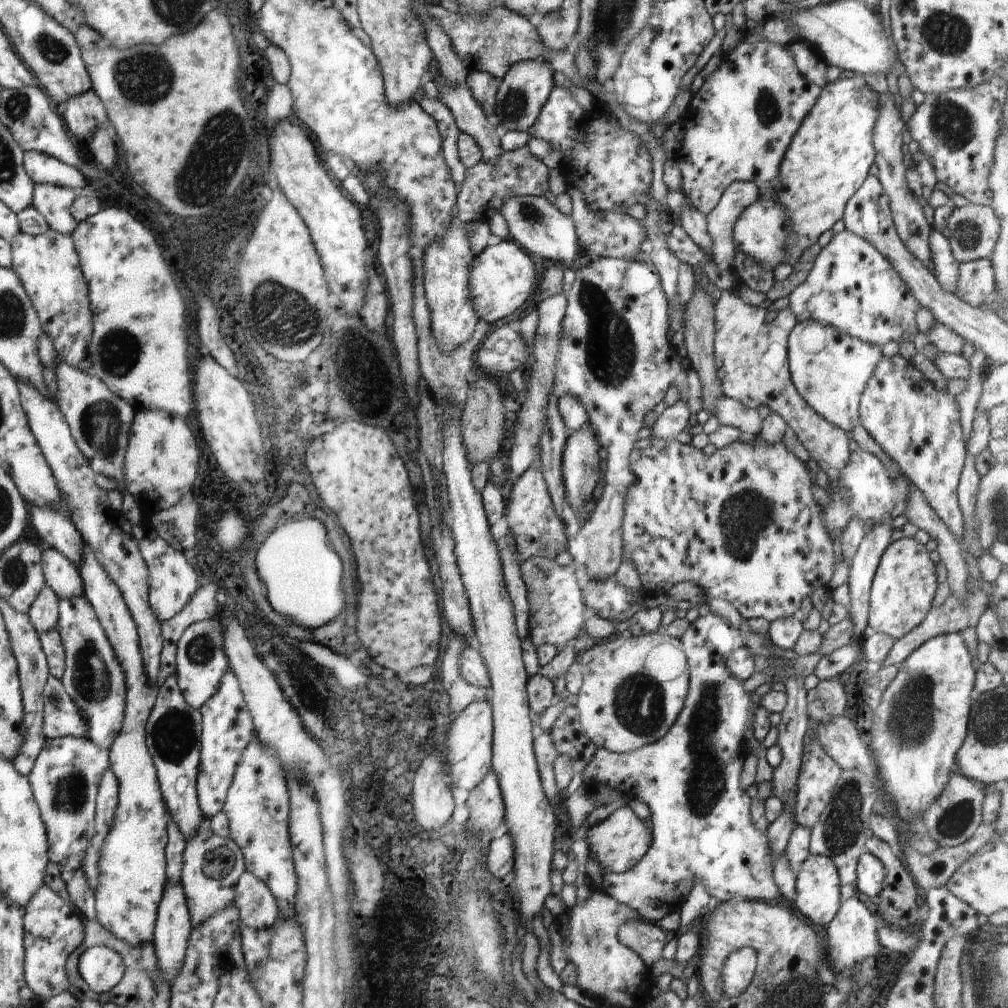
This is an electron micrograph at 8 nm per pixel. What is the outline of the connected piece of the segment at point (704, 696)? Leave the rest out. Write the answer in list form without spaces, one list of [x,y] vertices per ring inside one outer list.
[[[708,613],[705,616],[699,616],[697,620],[693,621],[690,623],[690,626],[688,626],[688,630],[684,632],[682,635],[682,638],[679,638],[682,641],[682,646],[683,646],[683,651],[685,652],[687,661],[688,661],[688,668],[689,668],[689,689],[686,695],[686,700],[684,703],[684,708],[680,711],[680,714],[678,715],[678,718],[674,721],[674,724],[669,728],[669,731],[666,733],[666,736],[664,738],[660,738],[658,742],[653,742],[653,743],[648,743],[647,745],[641,746],[639,749],[630,751],[630,752],[625,752],[625,753],[613,753],[610,752],[609,750],[606,749],[596,749],[596,752],[594,753],[594,756],[592,757],[592,760],[588,763],[588,766],[586,768],[586,777],[592,777],[595,778],[597,781],[600,781],[601,783],[604,783],[605,785],[610,786],[610,788],[613,789],[618,789],[619,791],[622,791],[623,793],[627,793],[632,798],[638,798],[642,802],[646,802],[648,804],[651,815],[650,815],[650,820],[652,821],[652,840],[650,843],[650,848],[648,849],[648,852],[642,857],[642,860],[634,866],[634,868],[631,868],[629,871],[626,871],[625,873],[603,873],[603,881],[600,886],[600,889],[606,893],[607,895],[610,895],[616,902],[625,904],[626,906],[629,906],[630,908],[633,908],[637,914],[639,915],[639,918],[644,920],[644,921],[650,921],[653,924],[656,924],[661,918],[664,918],[667,914],[670,914],[674,912],[674,908],[676,907],[676,898],[682,898],[682,896],[686,897],[689,895],[689,892],[691,891],[691,888],[695,885],[695,882],[697,880],[701,880],[705,884],[705,889],[707,890],[707,893],[710,896],[716,896],[718,900],[721,901],[732,901],[732,900],[739,900],[739,899],[746,899],[746,900],[753,900],[753,901],[764,901],[764,902],[770,902],[770,900],[774,900],[774,898],[778,898],[781,896],[781,892],[778,890],[777,884],[774,882],[773,879],[773,864],[771,861],[771,856],[769,853],[769,846],[767,843],[767,836],[765,835],[766,833],[758,831],[754,823],[752,822],[751,819],[751,807],[752,807],[752,799],[750,796],[746,795],[746,791],[742,790],[740,788],[740,773],[742,772],[742,765],[744,762],[745,757],[749,754],[749,752],[746,749],[745,743],[744,743],[744,731],[752,724],[753,720],[753,715],[750,712],[750,706],[751,705],[751,695],[752,693],[746,692],[744,690],[743,682],[740,682],[738,679],[735,679],[733,677],[733,674],[727,669],[725,660],[726,657],[735,650],[738,650],[738,648],[744,646],[745,642],[743,641],[743,636],[739,629],[734,629],[733,627],[730,627],[727,624],[727,621],[722,619],[719,616],[716,616],[715,614]]]

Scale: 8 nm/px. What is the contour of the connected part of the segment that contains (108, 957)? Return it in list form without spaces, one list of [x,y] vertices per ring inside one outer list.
[[[100,945],[81,954],[78,970],[92,992],[104,995],[122,980],[124,963],[118,952]]]

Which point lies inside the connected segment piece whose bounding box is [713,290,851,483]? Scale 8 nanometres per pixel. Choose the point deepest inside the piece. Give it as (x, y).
(753, 367)

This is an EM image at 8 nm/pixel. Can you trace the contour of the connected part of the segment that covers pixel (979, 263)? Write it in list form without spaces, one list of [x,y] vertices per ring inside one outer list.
[[[978,259],[959,264],[956,296],[973,307],[982,307],[996,288],[991,259]]]

